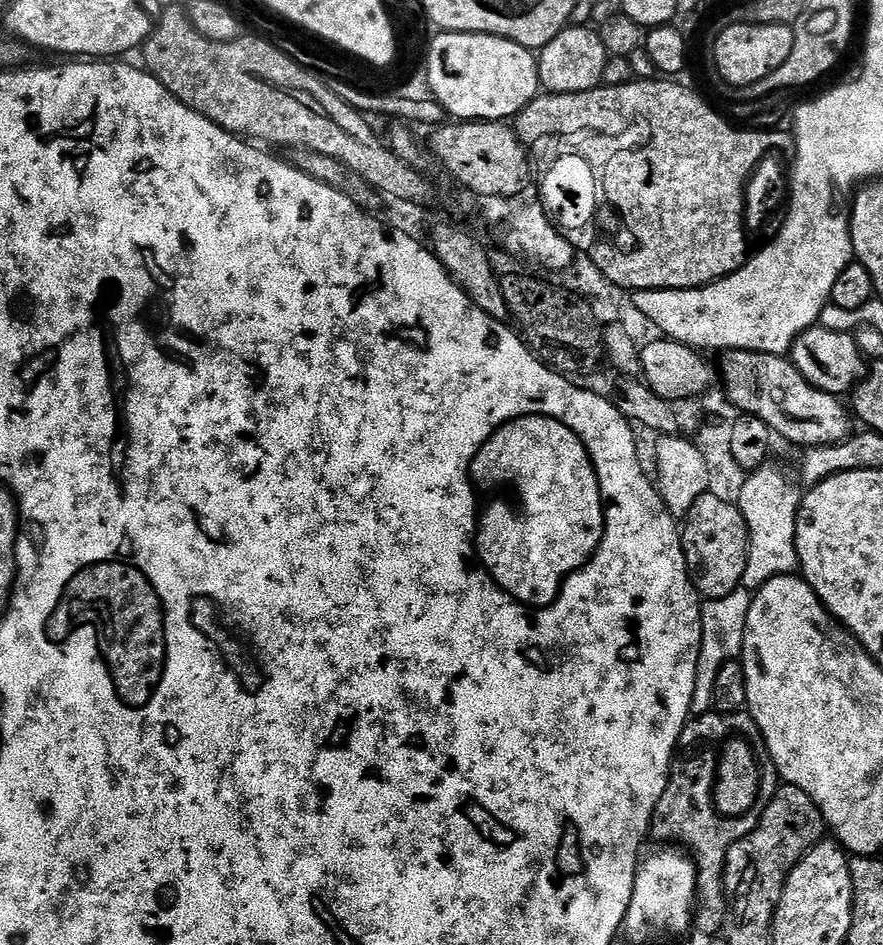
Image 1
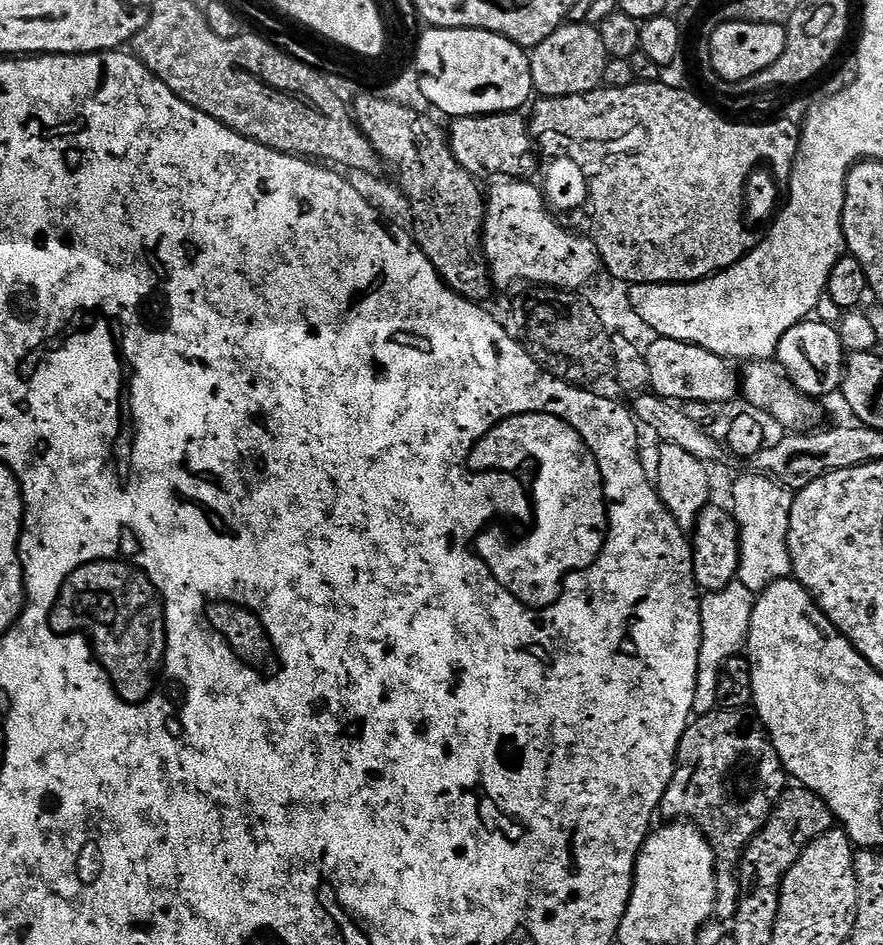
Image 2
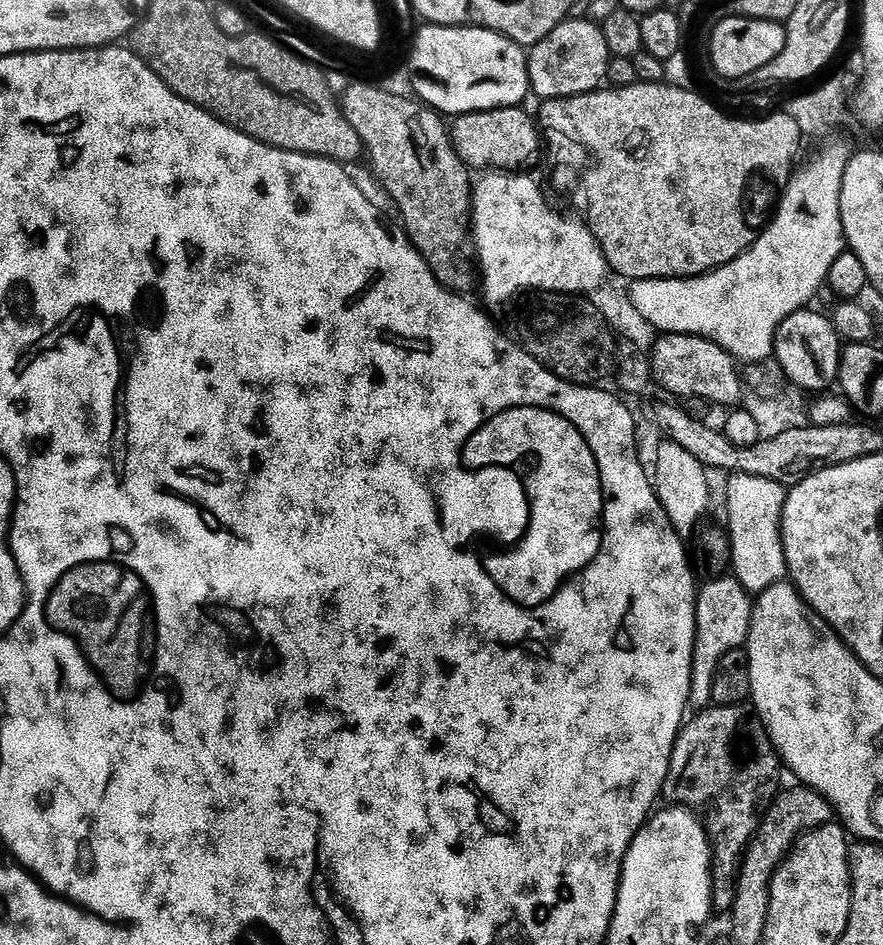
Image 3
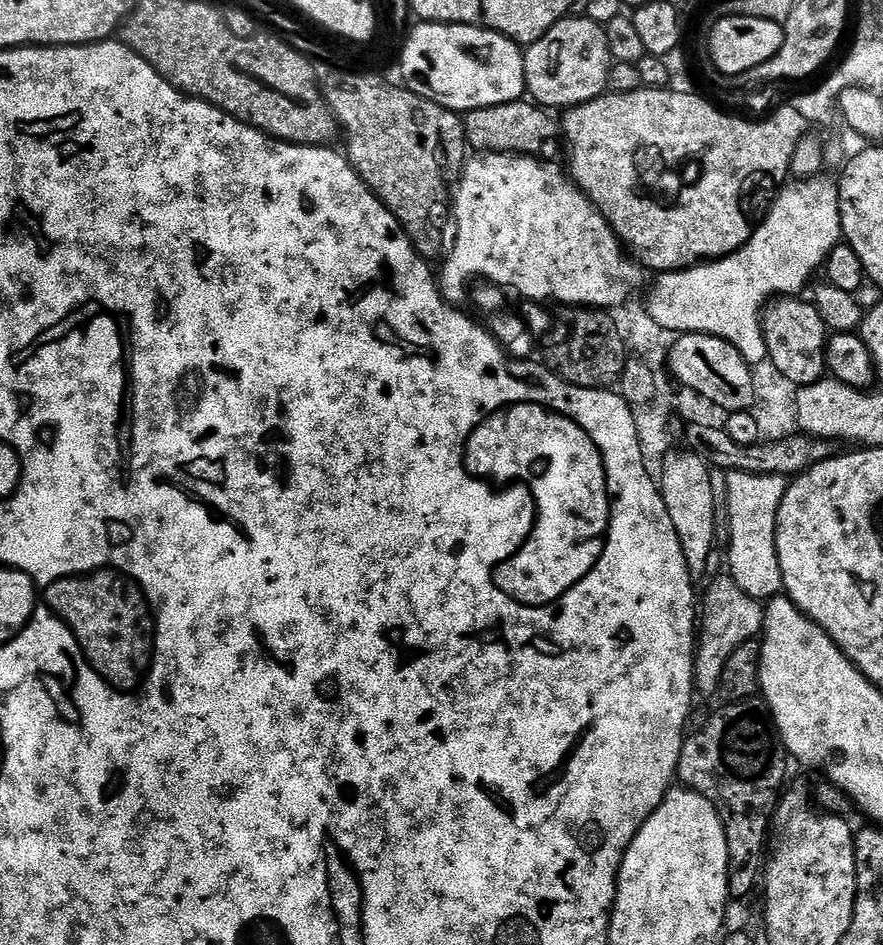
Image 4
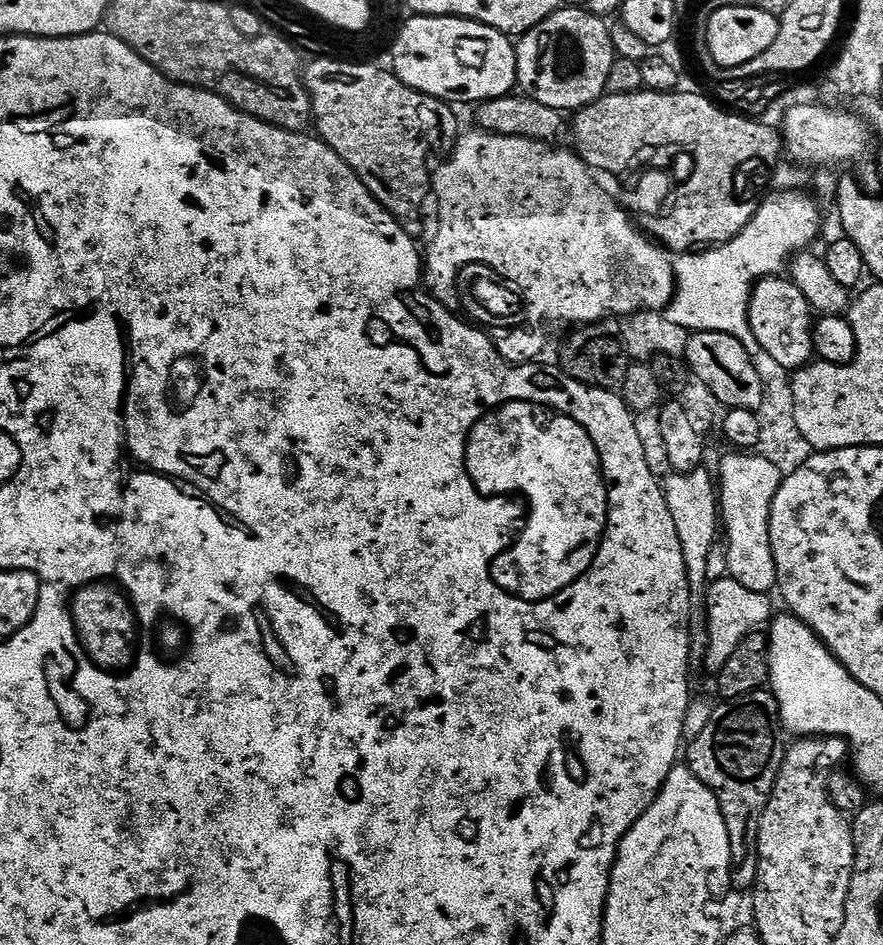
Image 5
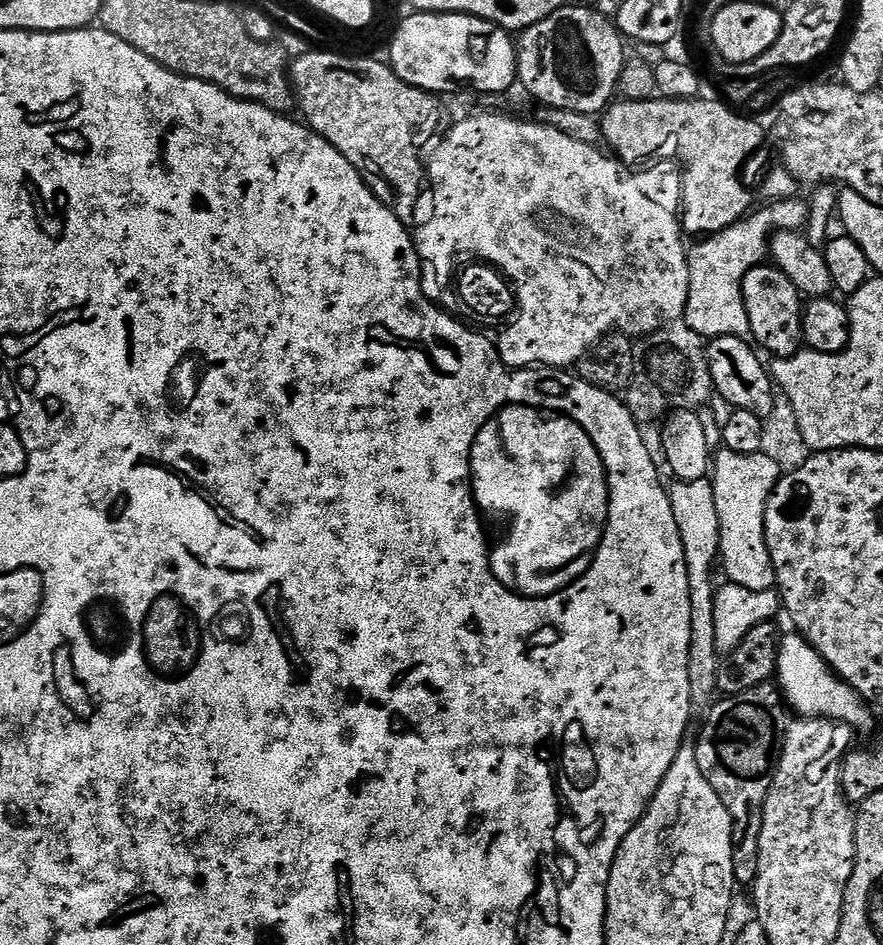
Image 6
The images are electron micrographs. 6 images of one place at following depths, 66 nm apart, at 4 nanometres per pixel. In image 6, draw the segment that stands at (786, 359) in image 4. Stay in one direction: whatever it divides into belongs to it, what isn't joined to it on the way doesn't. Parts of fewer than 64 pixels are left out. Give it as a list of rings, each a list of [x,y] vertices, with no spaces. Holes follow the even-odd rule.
[[[765,262],[751,268],[742,282],[742,298],[752,340],[776,358],[793,356],[804,344],[804,304],[802,295],[780,268]]]

